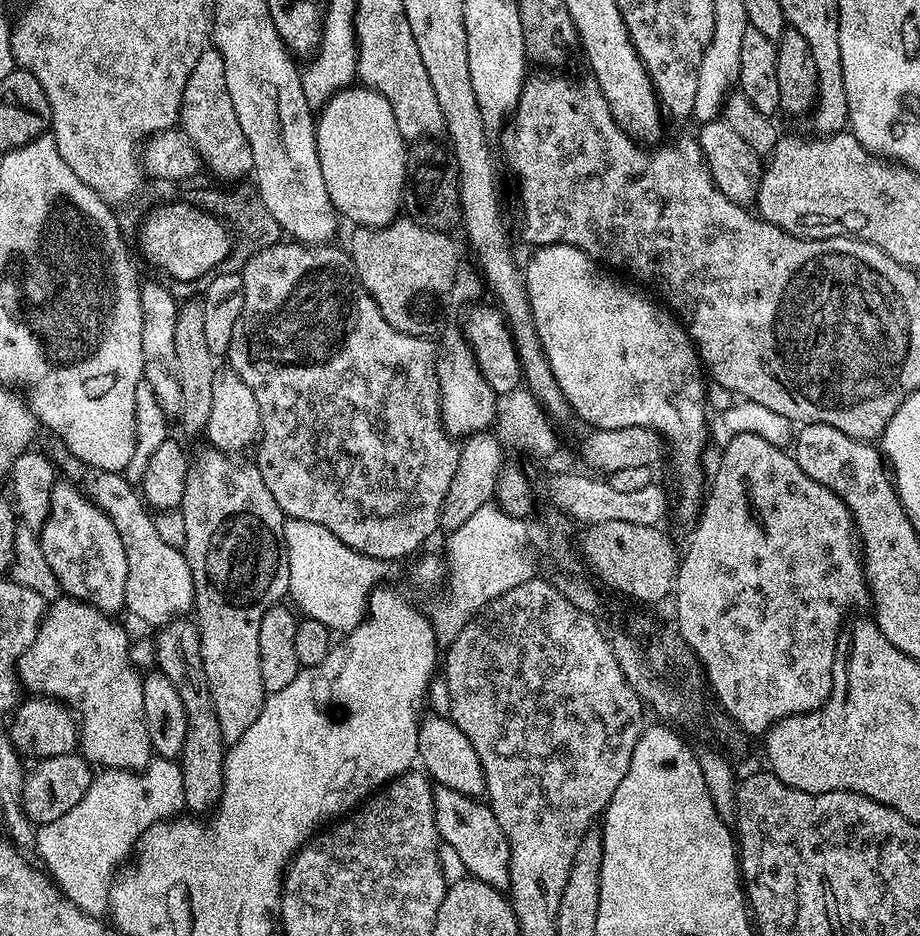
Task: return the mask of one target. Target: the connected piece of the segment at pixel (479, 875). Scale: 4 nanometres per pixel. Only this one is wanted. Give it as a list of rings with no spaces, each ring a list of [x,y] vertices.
[[[440,786],[434,791],[434,814],[441,841],[456,851],[461,866],[468,871],[465,873],[471,879],[501,890],[507,889],[510,884],[508,867],[512,861],[510,846],[506,842],[506,834],[502,834],[502,826],[498,826],[498,818],[494,818],[487,803]]]

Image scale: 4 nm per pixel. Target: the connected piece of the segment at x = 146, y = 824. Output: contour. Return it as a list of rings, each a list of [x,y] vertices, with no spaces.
[[[153,759],[143,772],[123,772],[117,768],[104,770],[93,779],[90,790],[86,790],[86,798],[82,798],[82,802],[78,802],[74,810],[66,810],[62,818],[54,818],[54,822],[37,827],[35,851],[40,852],[44,859],[43,867],[56,887],[83,912],[100,918],[103,917],[103,912],[105,915],[109,911],[108,892],[112,888],[112,882],[125,861],[133,855],[142,833],[159,820],[173,819],[183,808],[182,770],[176,760]]]

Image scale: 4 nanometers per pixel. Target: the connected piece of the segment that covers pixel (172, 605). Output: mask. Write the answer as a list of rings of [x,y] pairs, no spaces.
[[[56,446],[50,455],[65,477],[79,483],[84,493],[92,499],[114,522],[118,538],[126,550],[126,598],[124,608],[132,611],[144,624],[163,626],[172,620],[187,617],[193,611],[196,595],[194,578],[183,551],[169,546],[154,526],[154,516],[143,495],[128,481],[127,475],[110,470],[86,467],[67,448]]]

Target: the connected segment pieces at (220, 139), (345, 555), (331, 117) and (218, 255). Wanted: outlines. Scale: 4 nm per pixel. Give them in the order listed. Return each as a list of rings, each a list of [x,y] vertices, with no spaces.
[[[214,46],[205,48],[190,74],[184,105],[180,107],[180,124],[190,142],[194,142],[203,167],[221,176],[221,181],[240,182],[251,173],[250,142],[242,134],[242,126],[238,126],[238,114],[234,114],[234,102],[230,102],[230,90],[226,88],[226,62]]]
[[[285,519],[284,550],[288,553],[290,566],[288,596],[293,600],[291,603],[301,613],[304,611],[307,619],[322,622],[322,626],[336,634],[347,634],[358,627],[367,613],[369,597],[374,589],[387,581],[384,579],[388,576],[389,561],[363,556],[330,534],[326,526],[314,522]]]
[[[349,86],[328,100],[318,114],[316,149],[326,178],[326,194],[330,194],[337,213],[361,228],[384,228],[401,215],[408,179],[409,145],[394,122],[394,110],[380,92],[363,86]]]
[[[187,202],[179,203],[164,204],[145,218],[140,228],[140,248],[145,258],[166,275],[176,280],[203,281],[221,267],[219,264],[227,258],[228,251],[234,248],[234,236],[228,225],[216,216]]]

